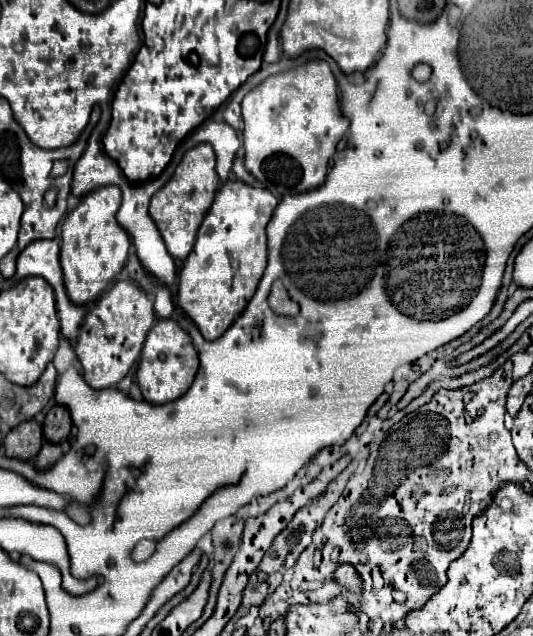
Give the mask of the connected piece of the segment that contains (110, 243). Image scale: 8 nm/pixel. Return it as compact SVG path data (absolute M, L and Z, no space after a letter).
M99 187L87 193L61 225L63 281L67 295L75 305L87 305L89 301L95 301L103 291L107 291L107 287L113 283L113 279L121 273L125 265L131 239L125 229L121 229L115 221L119 205L119 187Z

